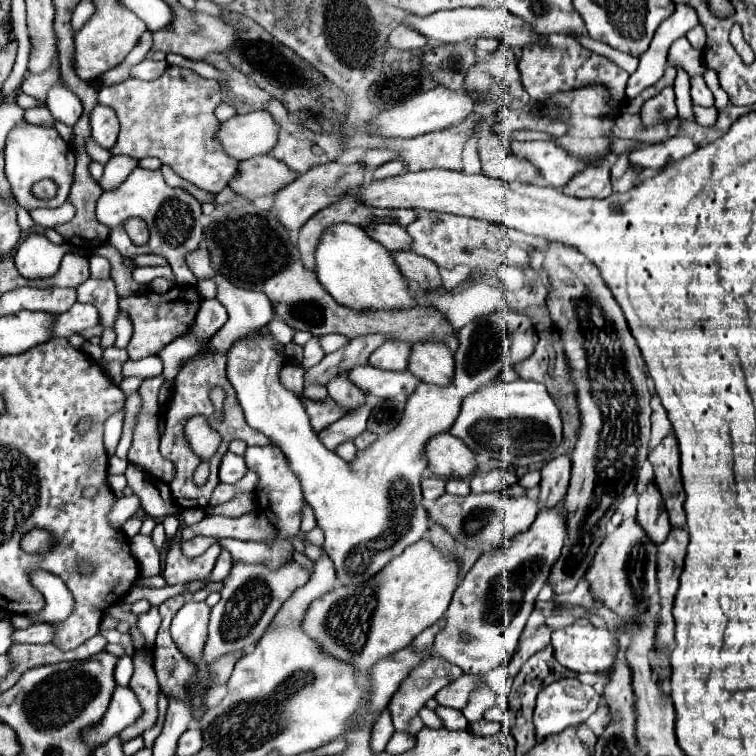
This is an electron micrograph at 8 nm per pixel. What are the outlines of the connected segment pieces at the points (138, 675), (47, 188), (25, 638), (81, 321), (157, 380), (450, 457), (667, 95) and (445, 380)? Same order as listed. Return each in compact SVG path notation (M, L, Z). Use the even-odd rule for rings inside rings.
M147 653L134 654L132 656L134 672L129 682L129 688L135 692L142 708L143 714L133 726L125 728L119 738L121 742L127 742L131 738L141 736L145 730L149 730L157 722L157 699L161 690L157 684L157 676Z
M41 180L41 182L37 182L37 184L35 184L33 192L35 192L35 196L51 198L51 196L55 196L55 184L53 184L51 180Z
M33 624L25 630L13 632L13 642L31 642L31 644L43 644L53 640L53 628L49 624Z
M75 302L67 312L59 314L55 322L55 336L71 336L71 334L81 334L83 330L97 326L99 324L99 312L93 304L79 304Z
M163 376L147 378L139 386L139 394L143 398L143 408L137 418L133 444L129 448L127 460L131 464L141 466L147 474L159 478L161 482L171 482L175 476L175 466L165 460L159 452L159 402L157 394L163 384Z
M437 434L425 448L429 470L439 478L467 478L477 470L477 458L457 436Z
M673 86L663 88L657 96L649 98L641 108L641 120L649 122L649 124L663 122L663 120L673 120L675 116L677 116L677 108L675 108Z
M441 342L415 344L409 356L409 372L425 384L447 386L455 374L453 352Z

